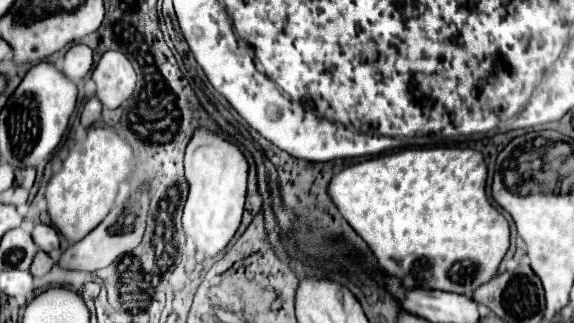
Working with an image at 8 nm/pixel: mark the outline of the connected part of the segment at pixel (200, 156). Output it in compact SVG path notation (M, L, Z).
M197 128L185 150L185 178L189 184L189 198L183 210L183 228L189 240L205 252L215 256L221 252L241 224L245 194L247 194L249 162L237 144L221 138L219 134Z

